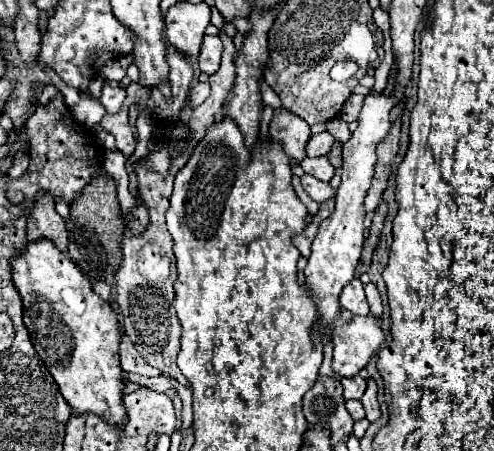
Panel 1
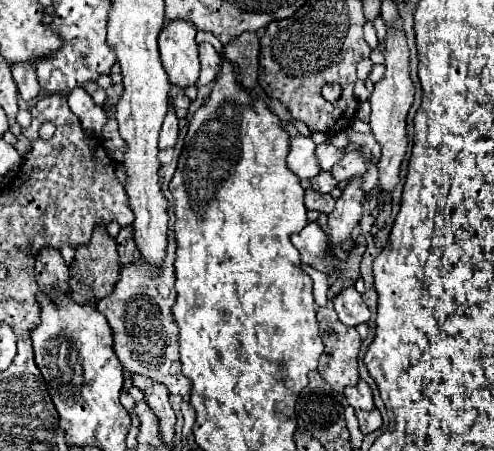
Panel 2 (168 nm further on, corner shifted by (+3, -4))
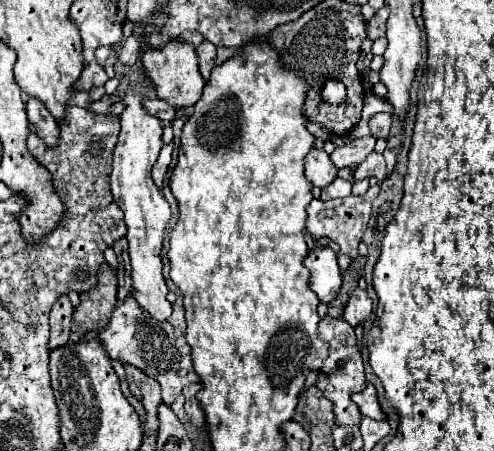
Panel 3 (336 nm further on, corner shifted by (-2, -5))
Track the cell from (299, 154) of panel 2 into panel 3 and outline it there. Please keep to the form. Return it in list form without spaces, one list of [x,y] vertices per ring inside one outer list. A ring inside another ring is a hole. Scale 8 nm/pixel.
[[[313,148],[305,158],[305,176],[313,186],[327,186],[335,176],[337,170],[325,150]]]

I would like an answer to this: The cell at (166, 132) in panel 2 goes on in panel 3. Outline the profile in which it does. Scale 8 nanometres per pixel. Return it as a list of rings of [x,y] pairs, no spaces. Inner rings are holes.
[[[169,142],[169,144],[165,144],[165,146],[161,148],[159,160],[157,160],[155,170],[153,170],[153,180],[155,180],[155,184],[157,184],[159,188],[161,188],[161,184],[163,184],[163,178],[165,178],[165,174],[167,174],[169,164],[171,164],[171,154],[173,154],[173,142]]]

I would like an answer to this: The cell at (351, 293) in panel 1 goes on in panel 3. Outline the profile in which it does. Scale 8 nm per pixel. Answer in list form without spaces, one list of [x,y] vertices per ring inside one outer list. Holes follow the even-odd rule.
[[[355,288],[353,294],[351,294],[351,298],[349,298],[349,302],[347,302],[347,306],[345,306],[343,318],[351,326],[359,326],[365,320],[369,320],[371,310],[373,310],[373,306],[371,306],[371,298],[367,296],[367,292],[361,290],[361,288]]]

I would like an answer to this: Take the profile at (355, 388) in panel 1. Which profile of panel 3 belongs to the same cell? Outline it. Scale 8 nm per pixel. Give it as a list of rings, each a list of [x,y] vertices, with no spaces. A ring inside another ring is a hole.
[[[367,384],[367,388],[363,392],[357,392],[351,396],[353,402],[359,406],[363,416],[369,416],[373,420],[385,420],[385,414],[377,402],[377,394],[375,394],[375,386]]]

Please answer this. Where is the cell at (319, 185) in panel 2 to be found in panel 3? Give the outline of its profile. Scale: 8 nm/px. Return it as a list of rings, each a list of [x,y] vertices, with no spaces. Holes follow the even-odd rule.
[[[335,178],[329,186],[323,188],[321,198],[323,200],[333,200],[333,198],[345,198],[351,194],[351,182],[343,180],[343,178]]]

